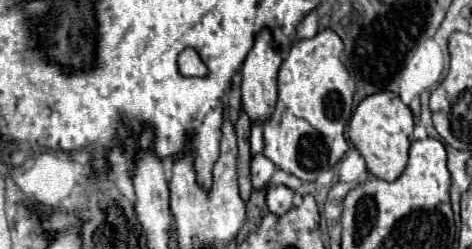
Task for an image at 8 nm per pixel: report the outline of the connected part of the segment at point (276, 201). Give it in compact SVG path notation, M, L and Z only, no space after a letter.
M279 185L275 189L267 189L267 205L273 215L287 213L293 207L293 191L285 185Z

